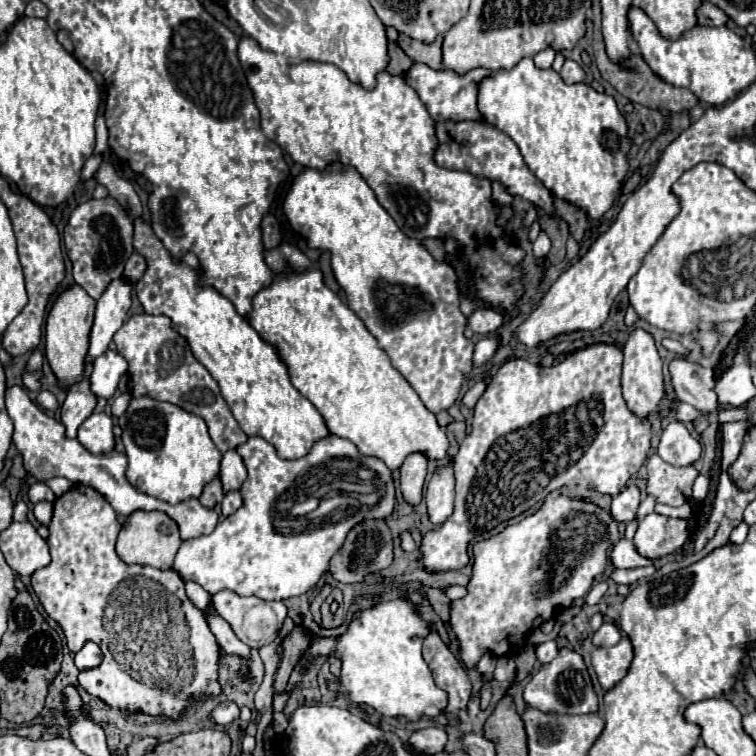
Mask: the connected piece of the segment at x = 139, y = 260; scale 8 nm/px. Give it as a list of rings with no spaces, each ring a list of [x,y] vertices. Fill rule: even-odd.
[[[134,251],[134,253],[130,255],[130,259],[126,261],[126,269],[124,269],[126,279],[130,279],[132,283],[136,283],[136,281],[142,277],[144,271],[146,271],[146,259],[144,259],[138,251]]]

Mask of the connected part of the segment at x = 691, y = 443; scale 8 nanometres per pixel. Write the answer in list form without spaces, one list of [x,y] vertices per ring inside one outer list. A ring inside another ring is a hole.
[[[672,421],[660,437],[658,455],[674,465],[674,467],[688,467],[694,465],[694,461],[702,455],[702,445],[698,439],[694,439],[688,429],[680,421]]]

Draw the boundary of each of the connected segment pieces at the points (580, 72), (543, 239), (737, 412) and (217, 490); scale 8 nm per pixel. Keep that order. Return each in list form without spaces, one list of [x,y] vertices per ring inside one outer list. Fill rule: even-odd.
[[[566,59],[564,67],[562,67],[562,71],[560,71],[560,77],[562,77],[568,85],[572,85],[572,83],[584,83],[586,73],[584,73],[584,69],[582,69],[578,63]]]
[[[540,231],[538,239],[534,241],[534,255],[536,257],[546,257],[548,251],[550,251],[550,239],[548,239],[548,235],[544,231]]]
[[[720,409],[718,421],[726,423],[726,421],[738,421],[738,419],[746,419],[746,417],[748,417],[748,413],[742,409]]]
[[[214,479],[212,483],[208,483],[208,485],[206,485],[206,489],[204,489],[204,491],[202,491],[202,495],[198,497],[198,501],[200,501],[204,507],[214,509],[214,505],[222,501],[222,497],[224,497],[224,493],[222,493],[220,479]]]

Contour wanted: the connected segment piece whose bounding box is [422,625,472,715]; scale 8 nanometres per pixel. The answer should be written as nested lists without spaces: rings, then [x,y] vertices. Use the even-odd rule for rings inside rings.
[[[430,625],[430,633],[424,639],[422,657],[432,667],[434,683],[442,691],[448,693],[446,713],[452,715],[452,713],[456,713],[460,709],[466,709],[466,705],[470,701],[470,693],[472,693],[470,679],[466,675],[466,669],[456,659],[456,655],[440,639],[434,625]]]

